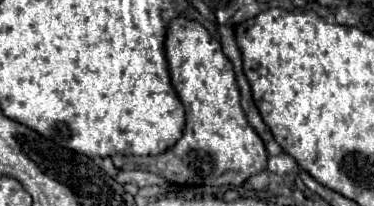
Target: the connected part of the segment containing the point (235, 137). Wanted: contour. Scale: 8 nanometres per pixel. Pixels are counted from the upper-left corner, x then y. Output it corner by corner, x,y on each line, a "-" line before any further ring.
173,18
167,26
167,34
165,34
165,54
167,54
167,64
169,64
169,72
171,72
171,84
179,96
179,100
183,98
183,106
185,106
185,130
183,136
179,138
179,142
169,148
163,154
157,156
125,156
125,154
117,154
113,156
113,162
119,170
147,170
153,174
159,174
163,178
167,178
169,182
173,182
175,186
183,186
183,184
191,184
191,186
241,186
249,176
259,174
261,170
267,168
267,152
263,142
259,140
257,132
249,126
245,112
239,104
239,86
235,82
235,72
233,72
233,64
229,62
229,58
223,54
221,50
221,42
217,38
213,38
199,22
195,20
187,20
187,18

